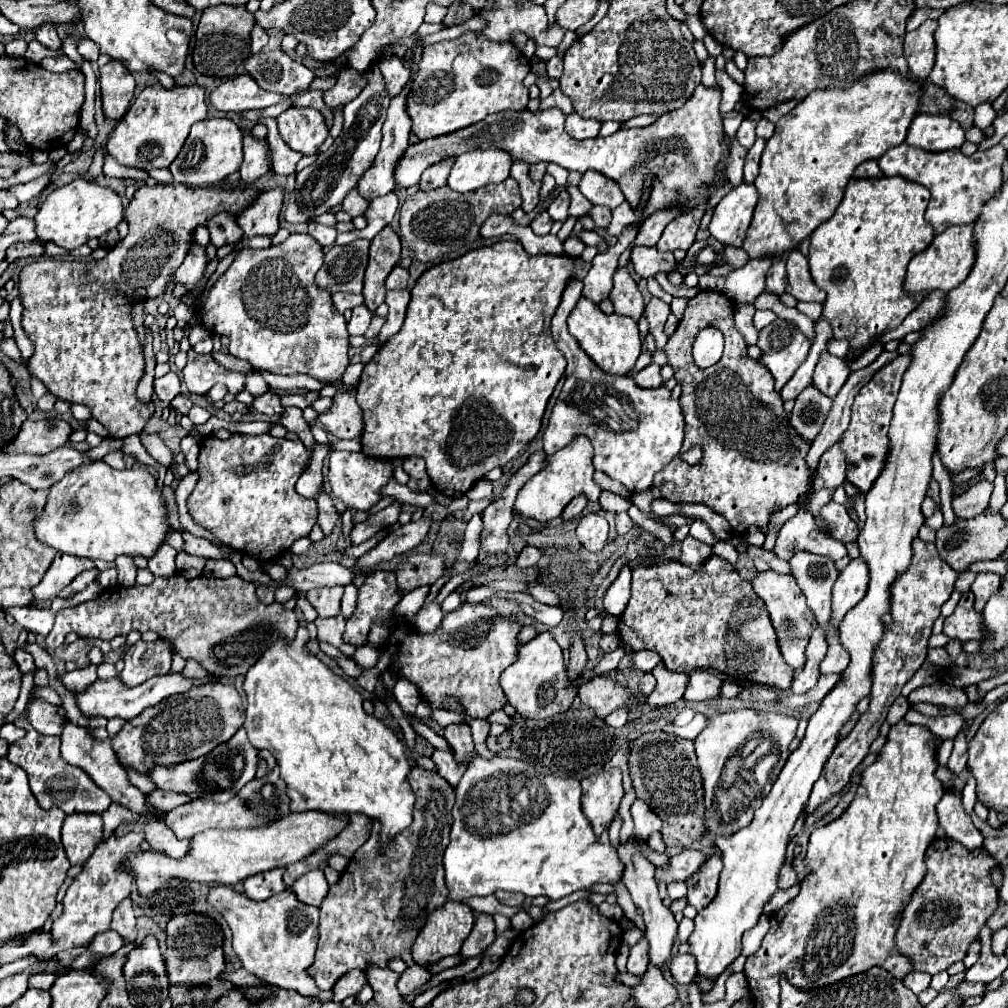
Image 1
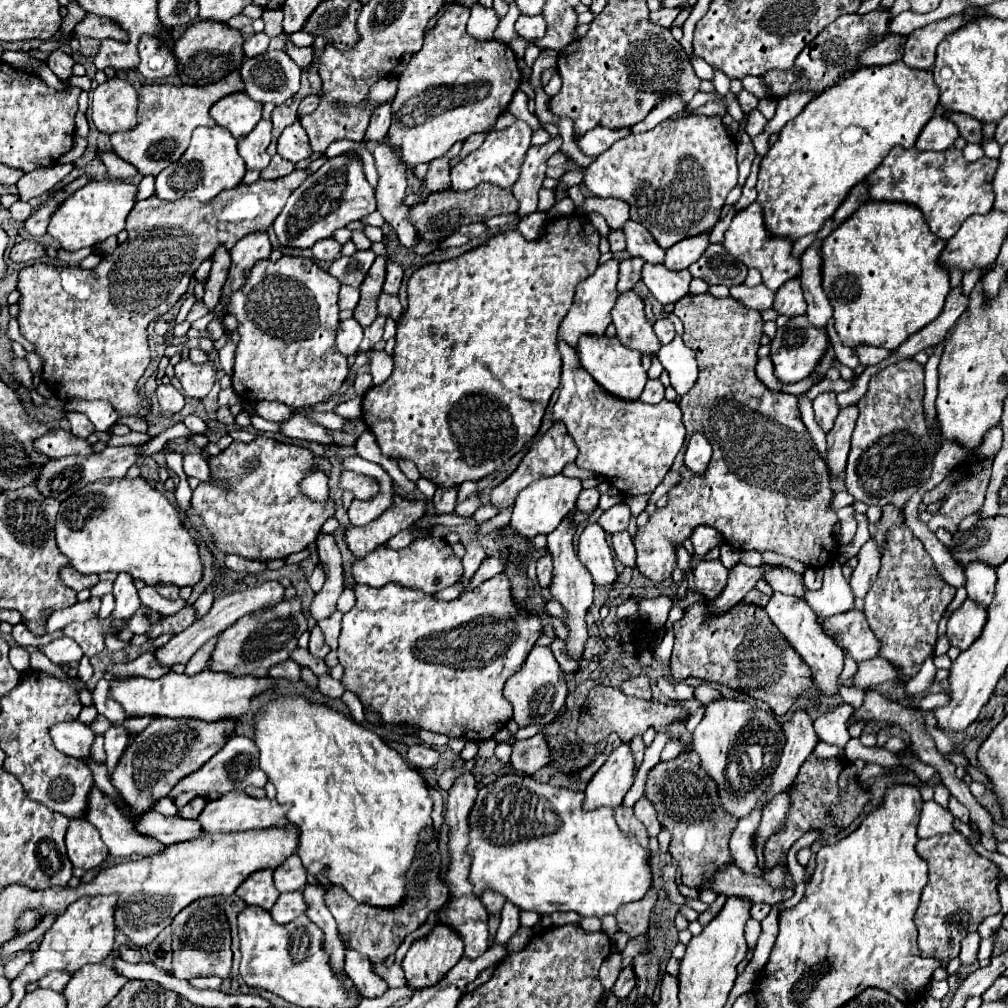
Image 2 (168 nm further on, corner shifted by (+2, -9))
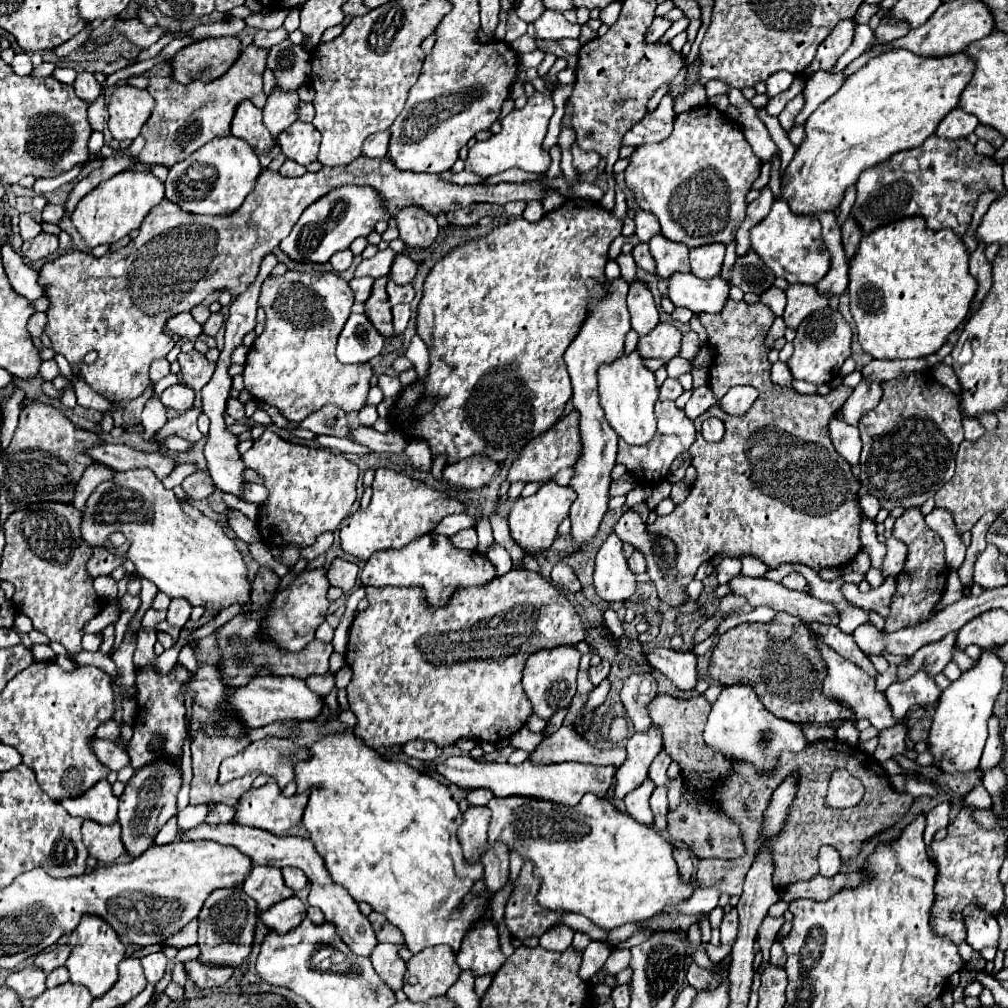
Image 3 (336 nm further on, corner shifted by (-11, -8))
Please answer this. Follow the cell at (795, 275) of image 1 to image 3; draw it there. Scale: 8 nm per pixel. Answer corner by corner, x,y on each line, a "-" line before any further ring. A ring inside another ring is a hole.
789,285
783,319
787,327
797,329
807,315
823,307
827,307
827,299
821,297
813,285

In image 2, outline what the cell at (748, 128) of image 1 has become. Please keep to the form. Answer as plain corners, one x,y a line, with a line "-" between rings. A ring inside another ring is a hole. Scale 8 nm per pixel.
754,110
754,112
750,114
748,124
746,124
746,134
748,134
750,138
754,138
756,134
760,134
760,132
764,130
764,126
766,126
766,118
764,118
758,110

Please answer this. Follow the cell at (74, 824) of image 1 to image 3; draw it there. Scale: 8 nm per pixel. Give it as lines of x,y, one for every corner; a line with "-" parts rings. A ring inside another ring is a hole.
93,821
83,823
83,841
89,849
89,855
103,863
115,863
117,857
125,853
121,843
121,825
99,825

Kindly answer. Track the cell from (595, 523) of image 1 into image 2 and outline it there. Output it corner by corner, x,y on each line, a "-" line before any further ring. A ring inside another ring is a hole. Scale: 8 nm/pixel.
588,524
582,530
578,538
578,558
592,574
594,584
604,586
616,580
618,574
614,568
614,558
606,542
606,532
600,528
600,524

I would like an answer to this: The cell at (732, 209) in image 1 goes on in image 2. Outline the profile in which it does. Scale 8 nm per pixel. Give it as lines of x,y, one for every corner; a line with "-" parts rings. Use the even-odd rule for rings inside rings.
752,202
748,208
734,214
728,230
724,232
724,248
736,256
736,260
744,262
748,268
758,268
762,274
764,286
776,292
786,280
800,274
800,260
790,254
792,242
784,238
772,238
764,228
764,216
758,202

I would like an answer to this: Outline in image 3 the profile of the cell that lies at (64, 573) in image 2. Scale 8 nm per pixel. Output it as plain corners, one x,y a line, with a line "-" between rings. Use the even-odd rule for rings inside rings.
101,549
101,551
93,551
89,563
87,563
87,571
91,577
99,577
99,575
111,575
111,571
119,565
125,563
125,555
115,555
109,549

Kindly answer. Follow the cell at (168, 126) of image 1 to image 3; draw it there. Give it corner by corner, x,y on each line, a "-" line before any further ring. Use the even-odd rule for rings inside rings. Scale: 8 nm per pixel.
251,43
241,51
237,63
233,63
235,67
211,83
193,81
189,85
181,85
169,77
149,77
147,91
155,99
155,105
149,121
141,131
141,135
147,139
143,151
139,153
141,163
173,167
203,147
207,141
215,137
227,137
231,133
231,119
241,101
249,99
259,109
263,109
267,101
267,95
263,93
263,71
267,67
267,55
267,49

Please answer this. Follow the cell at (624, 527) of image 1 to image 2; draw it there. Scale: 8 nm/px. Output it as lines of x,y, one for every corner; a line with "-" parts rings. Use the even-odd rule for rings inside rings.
624,530
624,532
616,532
612,536
612,546
616,552
616,558
624,564
624,566
636,566
636,550
632,544
632,536

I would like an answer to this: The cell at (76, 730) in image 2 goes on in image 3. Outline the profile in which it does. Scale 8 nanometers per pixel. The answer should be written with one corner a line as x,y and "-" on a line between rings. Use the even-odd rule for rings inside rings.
93,739
93,751
97,755
97,759
107,765
111,771
121,771
125,765
129,765
129,755
123,747
119,747
117,743
111,741
103,741
103,739

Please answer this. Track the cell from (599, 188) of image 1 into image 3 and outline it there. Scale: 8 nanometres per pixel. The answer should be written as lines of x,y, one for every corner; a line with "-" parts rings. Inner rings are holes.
639,209
637,215
635,215
635,225
637,225
635,235
637,235
643,243
649,243
649,239
651,239
653,235
659,235
659,233
661,233
661,227
659,227
655,215
649,215
647,211
641,211
641,209

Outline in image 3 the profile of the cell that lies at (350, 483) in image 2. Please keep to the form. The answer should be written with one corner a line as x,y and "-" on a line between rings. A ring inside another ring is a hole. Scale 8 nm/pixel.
377,469
369,507
351,513
349,519
341,525
341,549
361,561
367,561
375,551
401,549
405,543
433,531
443,517
461,511
465,511
465,503
449,497
447,493
431,489
405,473

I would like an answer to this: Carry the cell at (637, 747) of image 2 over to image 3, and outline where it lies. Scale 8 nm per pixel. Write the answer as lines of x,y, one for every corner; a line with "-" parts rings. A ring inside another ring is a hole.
649,673
631,675
621,689
621,701
636,732
647,731
652,724
647,706
653,701
655,693
657,683

